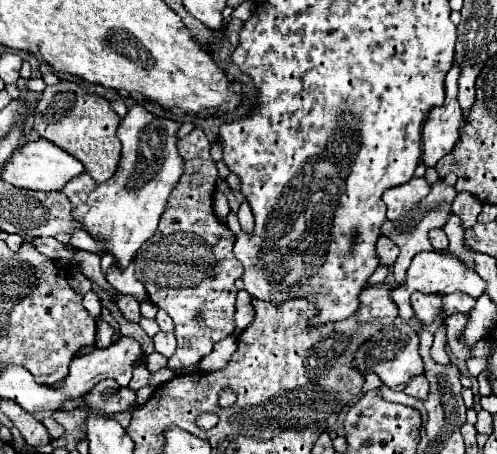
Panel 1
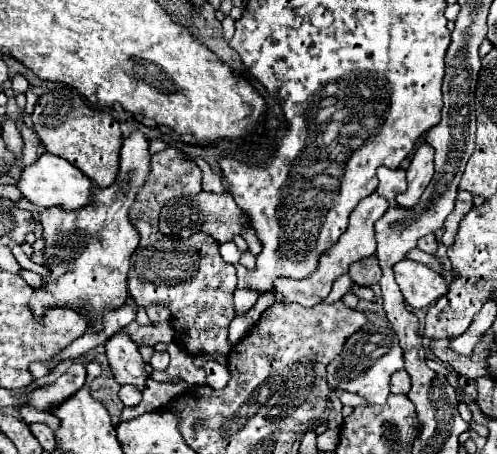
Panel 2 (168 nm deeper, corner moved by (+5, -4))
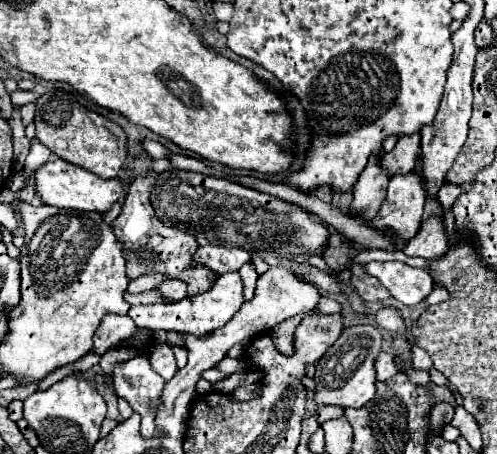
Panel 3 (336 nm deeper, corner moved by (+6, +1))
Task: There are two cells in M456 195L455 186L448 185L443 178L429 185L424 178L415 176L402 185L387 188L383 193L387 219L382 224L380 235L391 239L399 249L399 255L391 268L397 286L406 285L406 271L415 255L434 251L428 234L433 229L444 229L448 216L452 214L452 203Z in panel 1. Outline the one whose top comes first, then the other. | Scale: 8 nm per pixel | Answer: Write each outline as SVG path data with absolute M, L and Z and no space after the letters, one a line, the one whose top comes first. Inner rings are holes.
M415 176L402 185L387 188L382 196L387 207L387 219L396 220L408 214L423 196L429 194L430 189L431 186L424 178Z
M440 178L437 183L433 183L430 186L429 194L423 196L423 199L416 203L408 214L396 220L386 219L386 222L382 224L382 230L380 230L380 235L391 239L399 249L399 255L395 263L392 263L391 268L397 286L406 285L406 271L415 255L421 252L434 251L428 234L433 229L444 229L448 216L452 214L452 203L457 195L455 186L448 185L443 181L443 178Z

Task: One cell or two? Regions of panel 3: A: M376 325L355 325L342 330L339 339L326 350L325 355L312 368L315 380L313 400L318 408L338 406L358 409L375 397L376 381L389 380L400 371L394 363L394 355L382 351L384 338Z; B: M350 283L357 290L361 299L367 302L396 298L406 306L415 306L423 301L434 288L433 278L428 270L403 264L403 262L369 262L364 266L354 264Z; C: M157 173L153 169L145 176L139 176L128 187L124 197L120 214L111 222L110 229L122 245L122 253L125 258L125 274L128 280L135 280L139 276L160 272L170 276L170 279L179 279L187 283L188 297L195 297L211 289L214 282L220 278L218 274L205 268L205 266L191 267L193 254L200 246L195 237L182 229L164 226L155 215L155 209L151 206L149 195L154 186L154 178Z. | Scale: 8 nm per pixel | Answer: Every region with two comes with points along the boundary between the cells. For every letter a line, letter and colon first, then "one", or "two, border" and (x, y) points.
A: two, border (382, 351), (373, 359), (373, 369), (378, 380)
B: two, border (364, 266), (364, 270), (372, 275), (392, 295)
C: one

